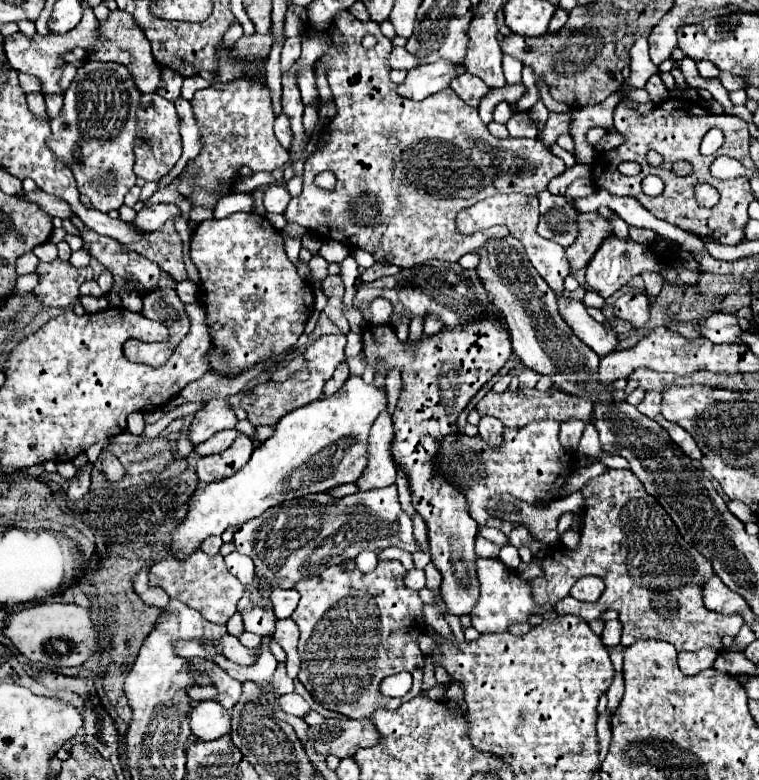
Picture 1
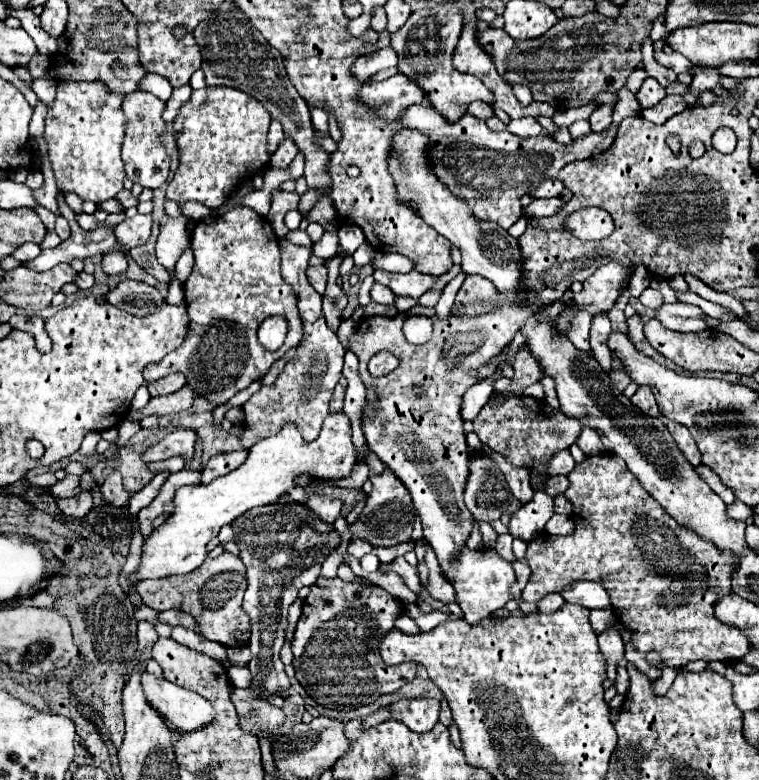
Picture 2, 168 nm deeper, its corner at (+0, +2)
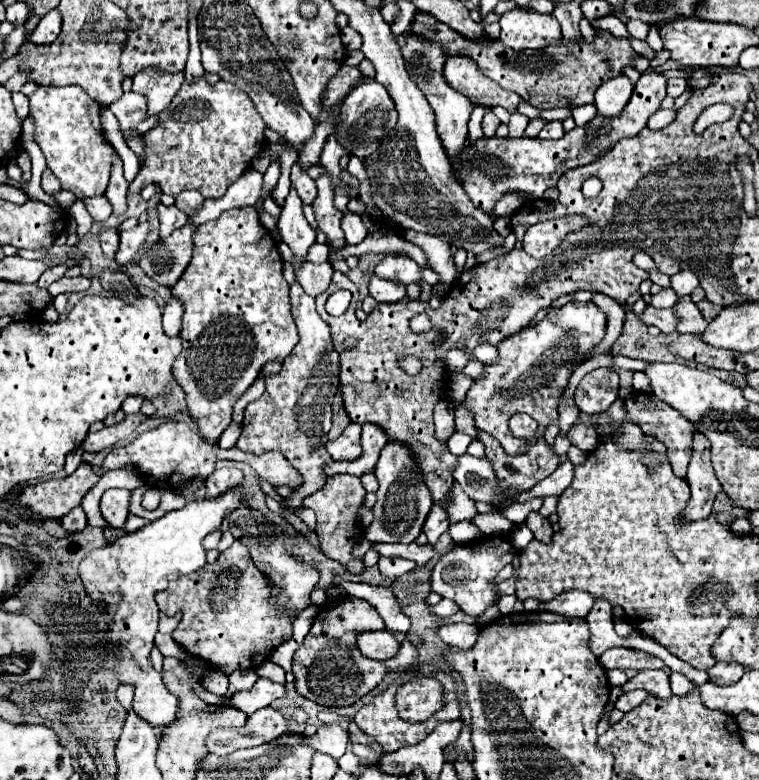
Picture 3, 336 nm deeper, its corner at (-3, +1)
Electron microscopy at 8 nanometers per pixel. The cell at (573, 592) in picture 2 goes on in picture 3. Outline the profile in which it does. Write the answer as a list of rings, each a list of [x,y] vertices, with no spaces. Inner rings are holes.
[[[564,591],[546,605],[546,611],[560,613],[564,617],[586,617],[592,603],[594,597],[588,591]]]

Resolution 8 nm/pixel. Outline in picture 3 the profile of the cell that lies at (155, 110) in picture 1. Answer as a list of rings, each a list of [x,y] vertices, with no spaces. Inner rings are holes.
[[[130,91],[130,93],[124,93],[120,97],[120,101],[114,101],[110,105],[110,111],[116,115],[120,129],[128,139],[140,137],[136,127],[138,127],[138,123],[148,119],[148,99],[142,93]]]

